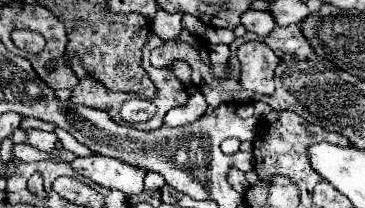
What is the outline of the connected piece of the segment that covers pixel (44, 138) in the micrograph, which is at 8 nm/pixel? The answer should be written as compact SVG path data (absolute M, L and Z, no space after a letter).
M23 129L27 135L27 143L37 147L39 151L51 151L55 147L57 135L55 133L47 133L47 131L39 131L39 129Z

